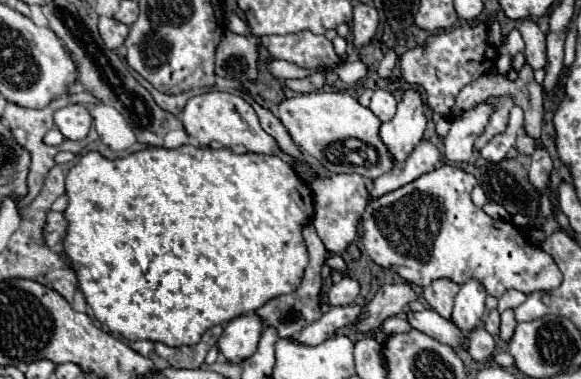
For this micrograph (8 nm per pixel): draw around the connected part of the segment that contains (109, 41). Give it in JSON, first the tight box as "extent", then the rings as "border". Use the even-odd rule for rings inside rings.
{"extent":[98,17,128,51],"border":[[[100,17],[98,31],[100,31],[100,37],[102,37],[104,45],[114,51],[124,43],[124,39],[128,35],[128,25],[124,25],[124,23],[120,23],[112,17]]]}

